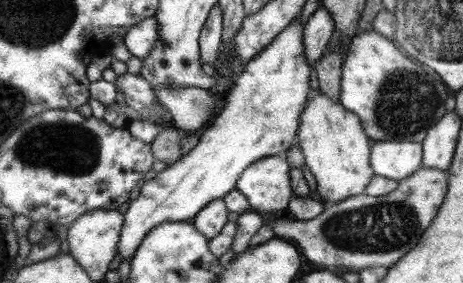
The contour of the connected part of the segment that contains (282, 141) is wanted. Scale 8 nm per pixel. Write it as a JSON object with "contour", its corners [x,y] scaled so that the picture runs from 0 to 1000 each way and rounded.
{"contour":[[[635,71],[622,99],[603,117],[583,159],[546,212],[527,226],[514,247],[510,283],[492,307],[492,353],[482,392],[467,406],[454,438],[436,459],[428,509],[406,544],[380,565],[354,604],[330,615],[305,657],[298,693],[279,724],[272,774],[266,788],[263,834],[257,852],[257,898],[263,922],[287,908],[302,859],[328,820],[328,809],[359,784],[402,784],[410,767],[423,767],[456,710],[479,707],[490,682],[510,668],[510,647],[527,604],[557,562],[616,548],[618,534],[641,505],[650,420],[661,364],[667,360],[665,279],[670,233],[657,205],[652,159],[654,92]]]}

